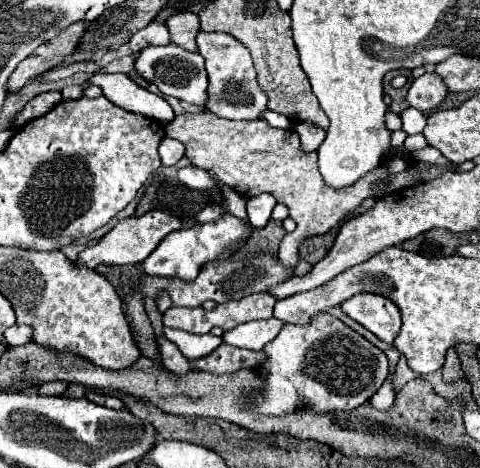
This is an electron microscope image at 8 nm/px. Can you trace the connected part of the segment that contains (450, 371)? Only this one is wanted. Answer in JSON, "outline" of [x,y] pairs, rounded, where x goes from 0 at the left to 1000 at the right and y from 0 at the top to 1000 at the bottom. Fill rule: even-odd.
{"outline":[[[946,744],[933,748],[921,795],[925,795],[925,816],[933,816],[933,821],[950,816],[950,812],[967,812],[967,795],[958,786],[958,769],[954,769],[954,756]]]}

